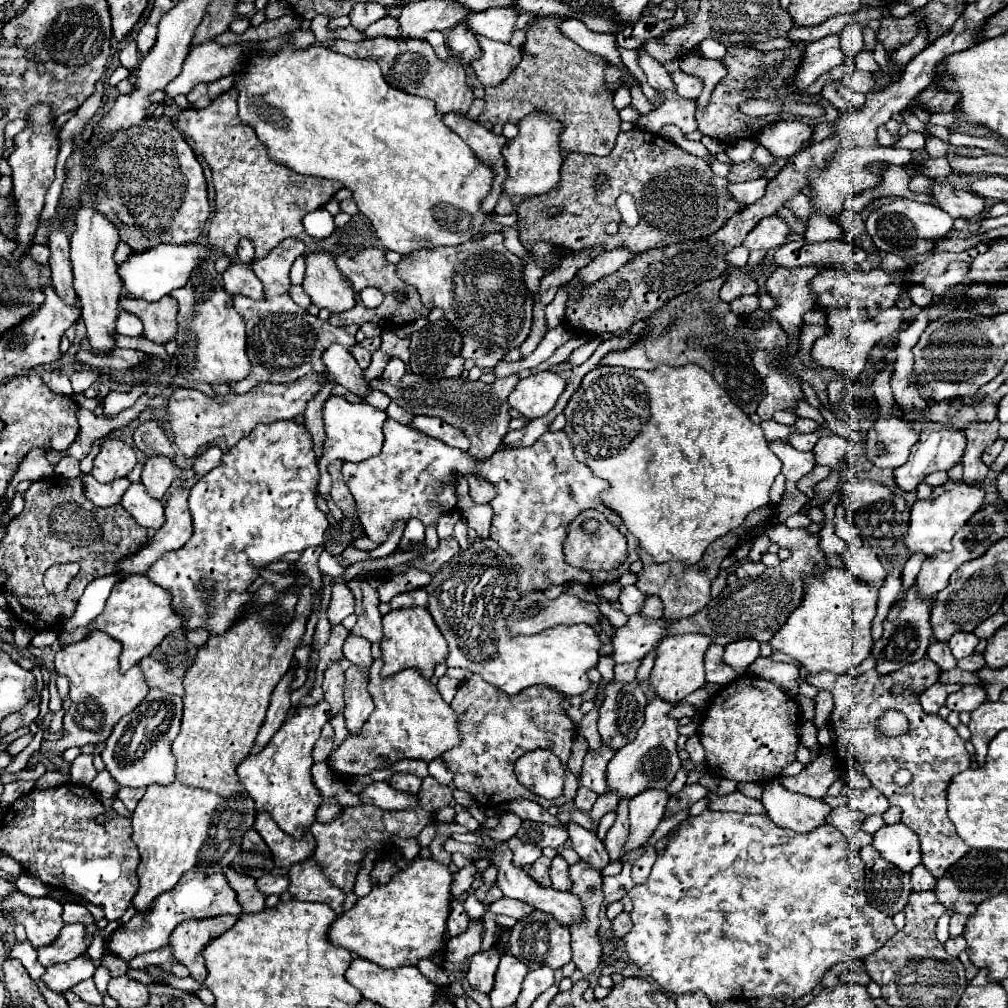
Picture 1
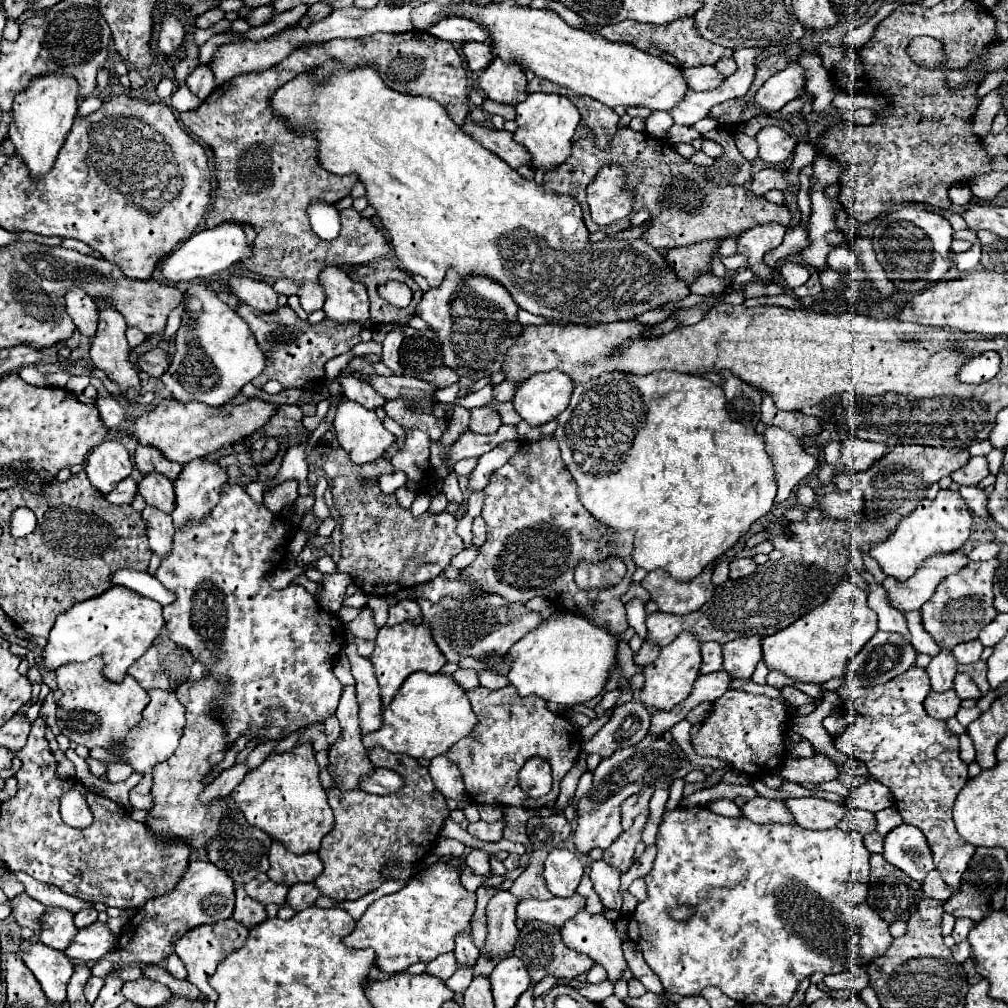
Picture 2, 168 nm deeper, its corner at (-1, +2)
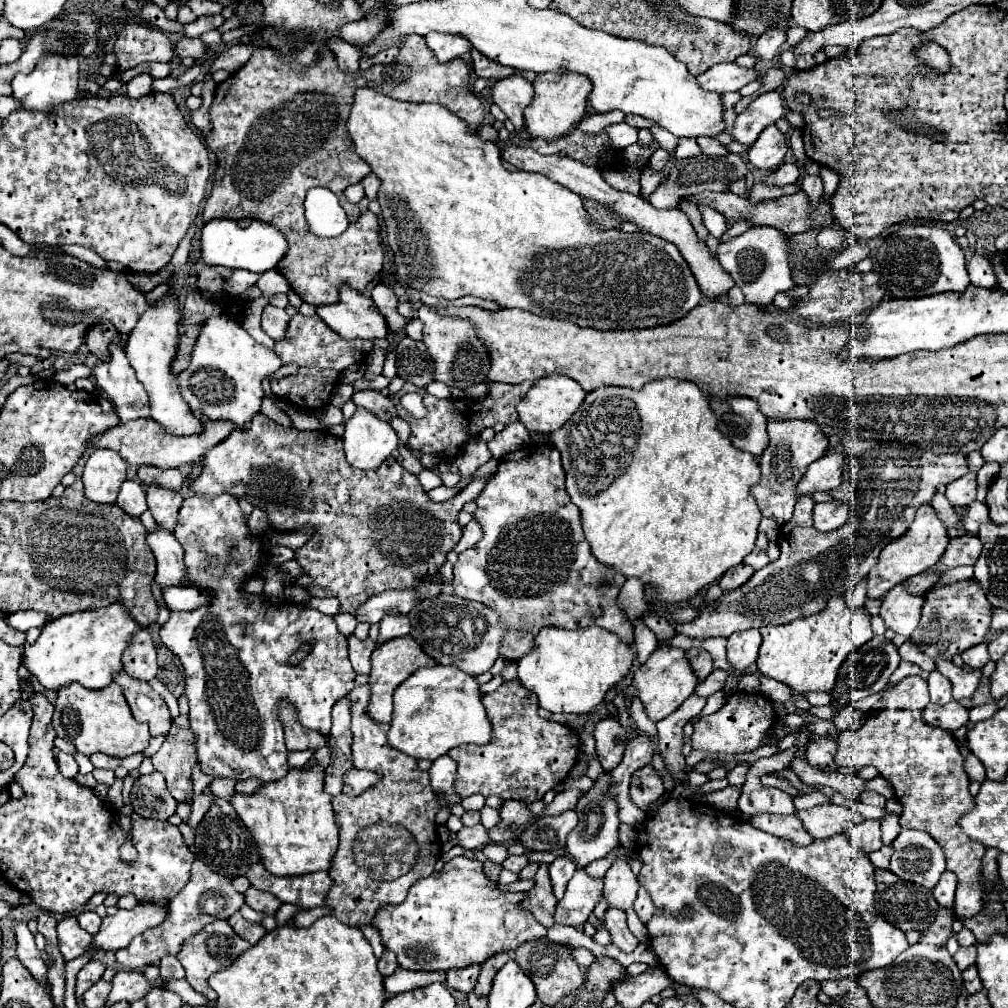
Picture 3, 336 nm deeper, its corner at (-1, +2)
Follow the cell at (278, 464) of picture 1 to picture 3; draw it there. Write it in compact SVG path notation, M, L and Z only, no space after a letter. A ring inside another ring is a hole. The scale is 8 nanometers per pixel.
M223 493L219 497L193 495L183 501L173 535L185 549L187 581L197 589L205 589L205 593L209 593L209 601L201 609L171 613L169 621L161 627L161 641L181 659L185 667L189 723L193 733L197 735L197 755L201 771L211 777L259 777L263 783L267 783L281 779L290 768L281 719L277 717L277 705L281 703L281 699L289 701L295 707L298 720L304 727L329 735L331 707L337 699L345 697L353 689L355 671L347 657L347 637L341 635L339 643L337 623L331 615L325 615L311 607L299 607L297 603L293 611L293 605L275 605L263 597L249 599L245 585L265 563L267 549L263 539L249 531L247 523L249 517L243 515L239 501L235 497L229 497L229 493ZM305 645L311 645L307 657L301 663L291 665L289 659Z

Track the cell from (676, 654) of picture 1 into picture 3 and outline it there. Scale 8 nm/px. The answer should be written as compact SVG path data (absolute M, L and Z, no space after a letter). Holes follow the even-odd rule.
M659 647L657 651L651 653L651 657L635 671L633 675L633 685L637 687L637 697L645 705L645 711L649 719L655 723L671 715L695 689L699 683L695 673L691 671L693 667L689 665L689 659L685 657L685 649L677 647Z

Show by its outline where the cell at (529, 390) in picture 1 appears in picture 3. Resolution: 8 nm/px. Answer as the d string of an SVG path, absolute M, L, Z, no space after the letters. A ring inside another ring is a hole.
M565 375L543 377L543 379L535 381L535 385L529 389L527 397L523 397L521 403L517 405L519 421L531 433L551 433L551 431L559 429L577 411L577 407L581 405L583 399L585 399L585 391L573 379L569 379Z

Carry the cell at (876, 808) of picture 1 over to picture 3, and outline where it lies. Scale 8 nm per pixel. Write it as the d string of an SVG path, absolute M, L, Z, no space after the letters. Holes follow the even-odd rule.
M863 791L863 793L861 793L861 803L865 803L865 805L877 805L877 807L885 807L887 799L885 799L883 795L875 793L875 791Z

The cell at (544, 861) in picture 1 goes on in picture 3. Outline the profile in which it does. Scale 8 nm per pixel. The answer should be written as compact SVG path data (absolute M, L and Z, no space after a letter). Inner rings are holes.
M539 863L539 869L537 869L537 875L533 877L533 881L535 881L535 885L525 893L525 899L519 903L519 907L533 913L533 917L541 925L551 927L555 923L553 921L553 909L557 905L557 899L553 895L545 863Z

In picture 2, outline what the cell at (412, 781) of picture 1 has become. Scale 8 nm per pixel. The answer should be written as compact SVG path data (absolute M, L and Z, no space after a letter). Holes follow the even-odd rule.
M375 769L371 775L361 777L359 787L367 793L377 793L377 795L387 795L393 793L395 789L401 789L403 779L401 775L393 773L391 769Z

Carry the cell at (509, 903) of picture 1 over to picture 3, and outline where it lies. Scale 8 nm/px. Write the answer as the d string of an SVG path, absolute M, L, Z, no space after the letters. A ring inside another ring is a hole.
M579 869L567 885L565 897L555 907L555 923L559 925L583 925L591 915L593 907L601 899L603 879L589 877Z

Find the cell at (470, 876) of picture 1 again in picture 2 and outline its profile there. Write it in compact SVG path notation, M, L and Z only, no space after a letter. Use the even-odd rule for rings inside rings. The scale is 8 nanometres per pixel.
M471 849L469 851L469 855L465 857L465 865L467 867L471 867L477 875L487 875L489 873L489 853L485 853L485 851L481 851L481 849Z

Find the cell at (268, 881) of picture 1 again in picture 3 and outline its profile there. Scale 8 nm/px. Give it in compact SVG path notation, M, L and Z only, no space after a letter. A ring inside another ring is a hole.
M249 887L249 889L245 891L245 903L247 903L251 909L263 911L263 913L269 913L269 915L273 915L273 913L281 907L281 901L277 901L277 897L273 897L271 893L253 889L253 887Z

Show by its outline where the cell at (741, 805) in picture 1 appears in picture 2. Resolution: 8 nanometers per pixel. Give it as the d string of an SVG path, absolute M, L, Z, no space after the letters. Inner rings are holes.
M755 797L747 801L743 807L743 817L757 825L767 825L767 823L783 823L783 825L795 825L793 815L789 813L787 805L783 801L773 801L765 797Z

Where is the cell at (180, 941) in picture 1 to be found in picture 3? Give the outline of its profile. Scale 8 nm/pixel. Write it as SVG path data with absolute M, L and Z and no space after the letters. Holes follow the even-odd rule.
M221 919L221 921L213 921L209 925L205 925L205 929L201 929L201 933L185 939L185 945L181 947L181 951L177 953L177 959L181 961L181 965L185 967L185 979L189 981L189 985L201 993L203 997L207 997L209 1001L215 1001L217 999L217 993L207 985L207 977L213 975L217 969L225 969L231 961L235 961L235 957L239 953L243 953L245 949L249 949L251 945L241 939L233 929L231 925Z

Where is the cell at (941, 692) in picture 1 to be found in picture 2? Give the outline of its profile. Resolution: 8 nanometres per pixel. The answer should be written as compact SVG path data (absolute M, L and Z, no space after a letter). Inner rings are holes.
M951 689L945 691L945 693L933 693L931 691L929 697L925 699L925 711L931 717L941 719L941 721L955 717L959 707L961 707L961 699Z

